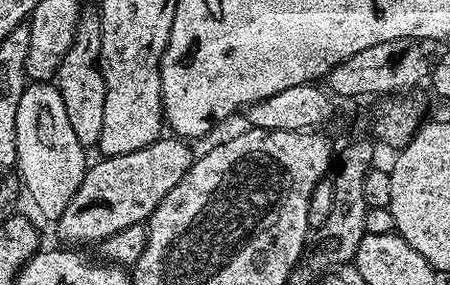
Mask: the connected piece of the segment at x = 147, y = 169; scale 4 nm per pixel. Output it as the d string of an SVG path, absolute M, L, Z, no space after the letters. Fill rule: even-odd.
M160 137L156 142L146 147L136 149L132 153L111 155L99 158L99 163L91 162L86 169L86 176L82 179L80 189L68 201L68 209L64 209L62 216L56 220L56 227L64 238L76 243L99 244L103 239L120 233L120 229L128 229L128 225L137 223L145 224L150 215L160 205L162 198L169 193L182 178L186 170L194 164L195 152L190 152L190 147L182 137Z

